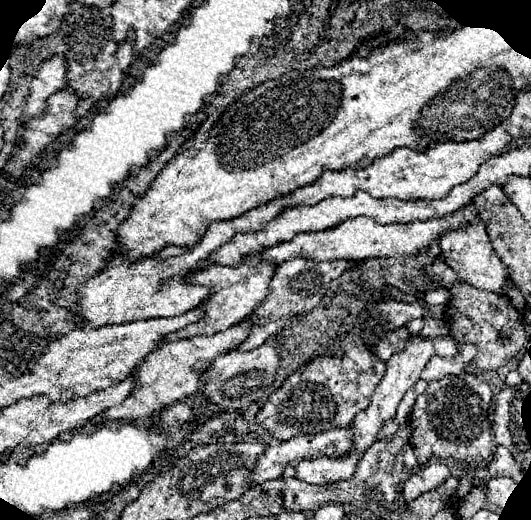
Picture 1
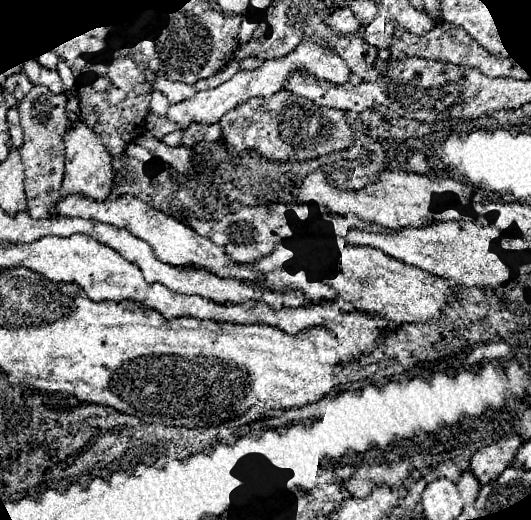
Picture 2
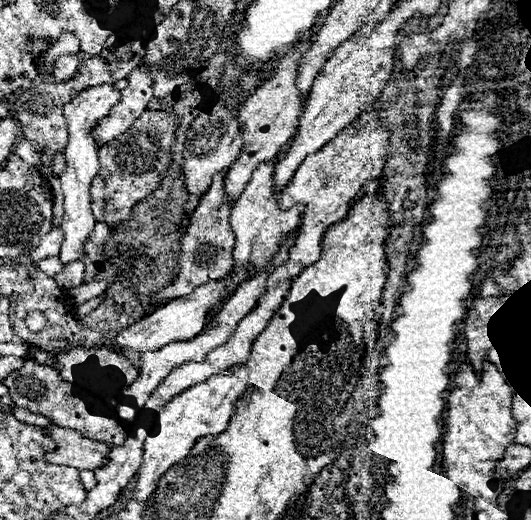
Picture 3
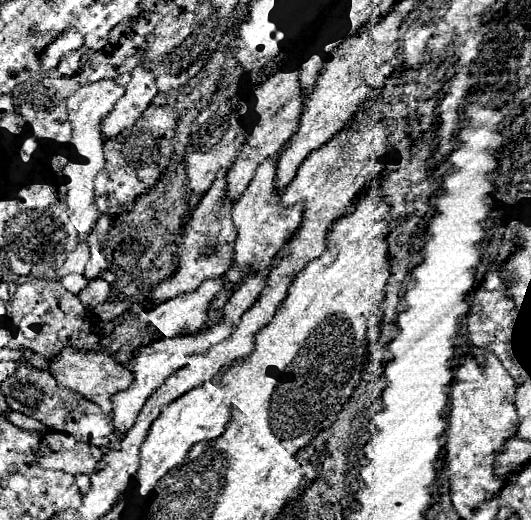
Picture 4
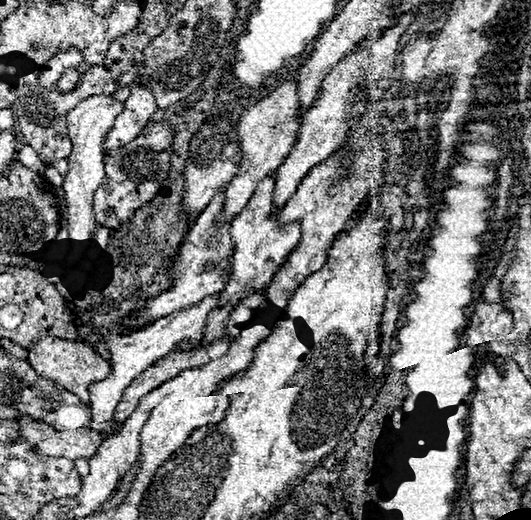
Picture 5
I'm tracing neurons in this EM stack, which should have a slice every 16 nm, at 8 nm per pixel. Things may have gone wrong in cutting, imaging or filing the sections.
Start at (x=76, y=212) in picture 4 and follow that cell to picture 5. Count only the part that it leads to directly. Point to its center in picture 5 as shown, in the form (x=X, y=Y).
(x=89, y=122)

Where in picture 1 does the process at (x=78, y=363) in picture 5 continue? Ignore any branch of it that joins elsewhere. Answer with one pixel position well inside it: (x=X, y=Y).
(x=468, y=250)

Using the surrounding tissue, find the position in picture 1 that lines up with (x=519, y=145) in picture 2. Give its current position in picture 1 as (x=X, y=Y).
(x=104, y=479)

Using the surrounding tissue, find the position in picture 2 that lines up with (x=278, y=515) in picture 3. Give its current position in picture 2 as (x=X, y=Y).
(x=45, y=388)

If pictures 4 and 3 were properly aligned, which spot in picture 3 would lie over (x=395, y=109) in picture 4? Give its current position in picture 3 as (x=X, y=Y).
(x=391, y=114)

